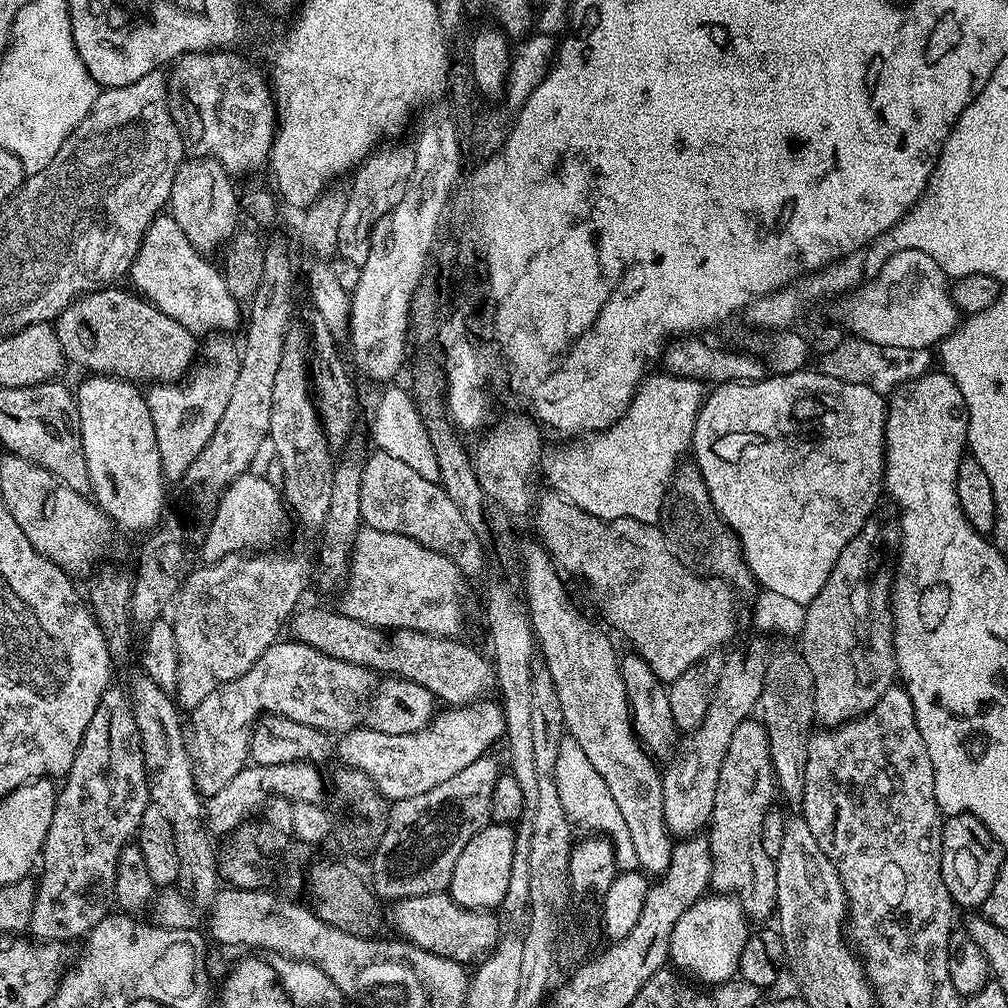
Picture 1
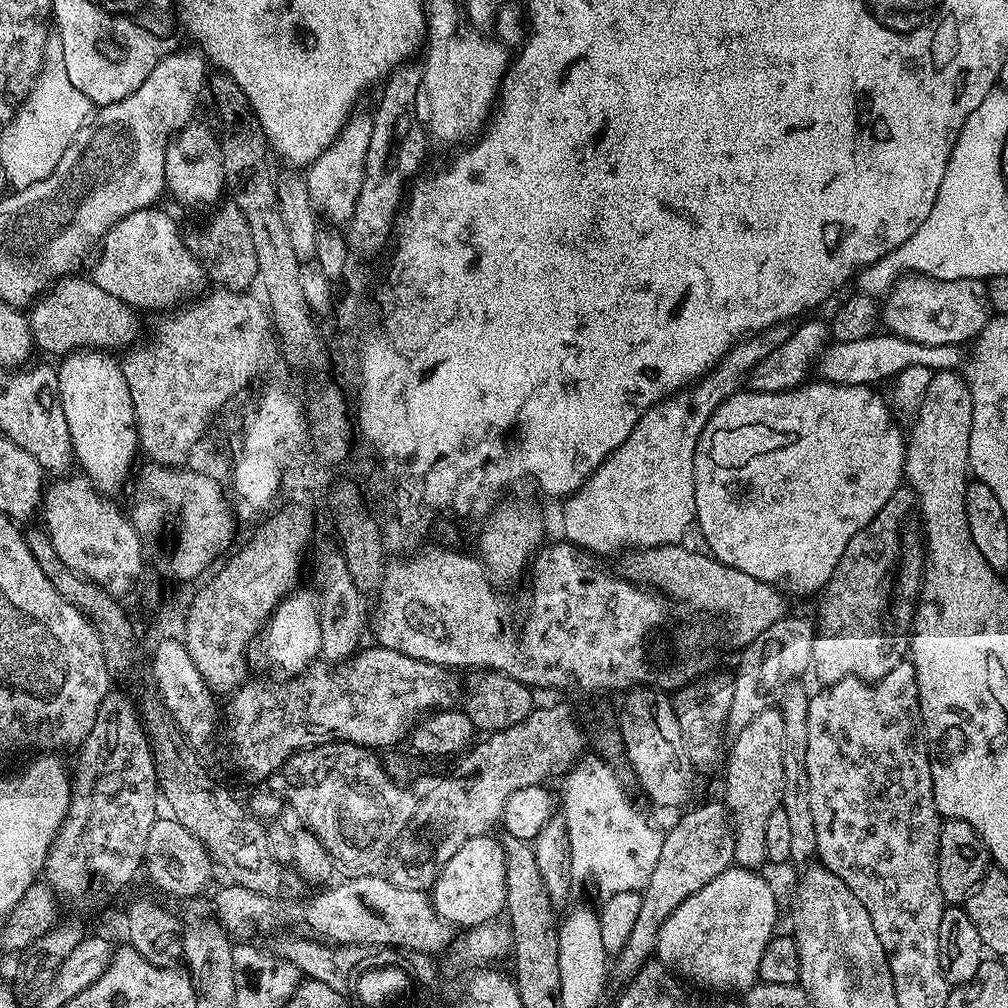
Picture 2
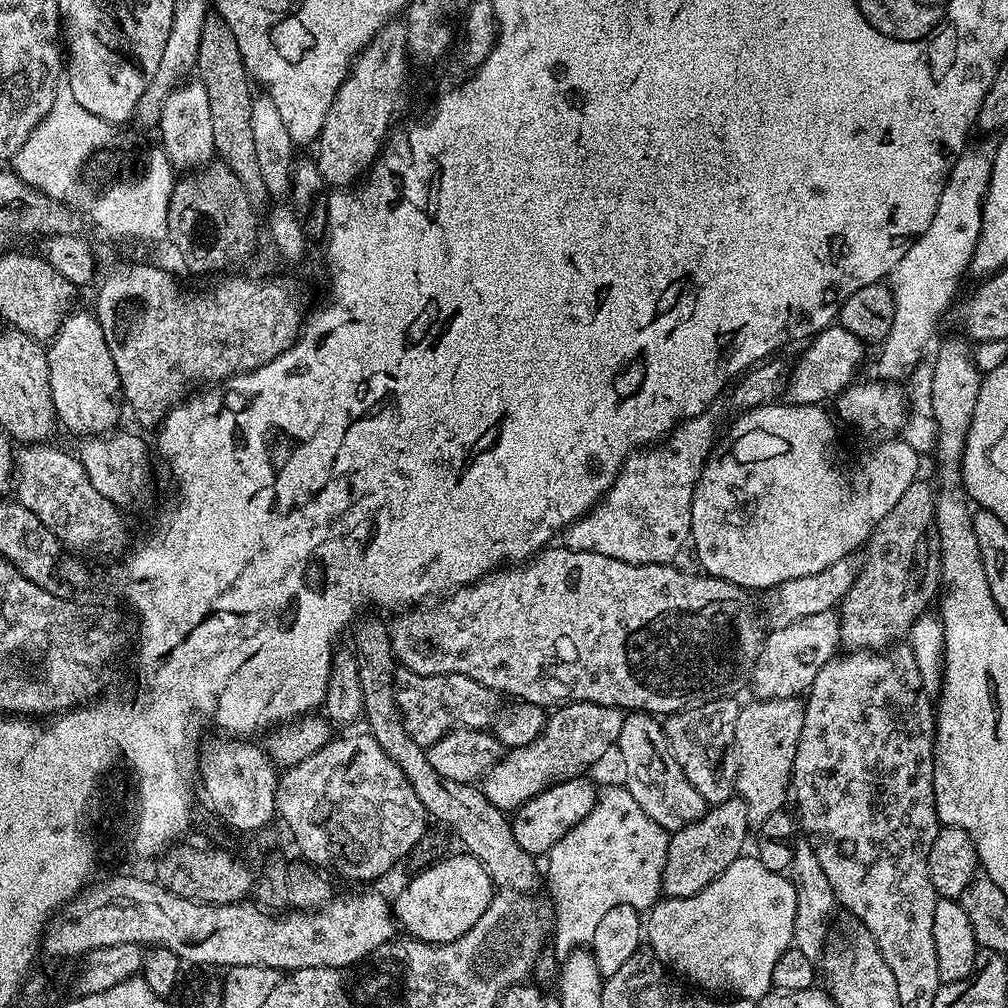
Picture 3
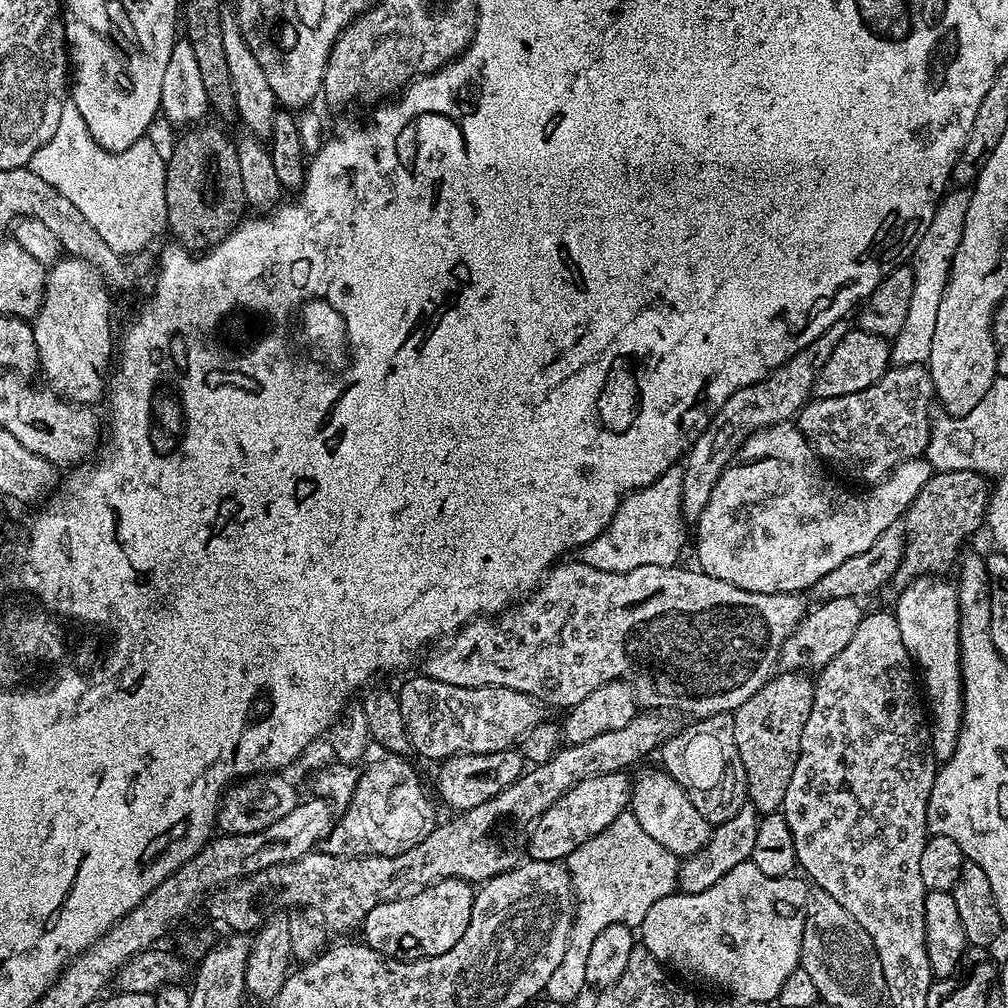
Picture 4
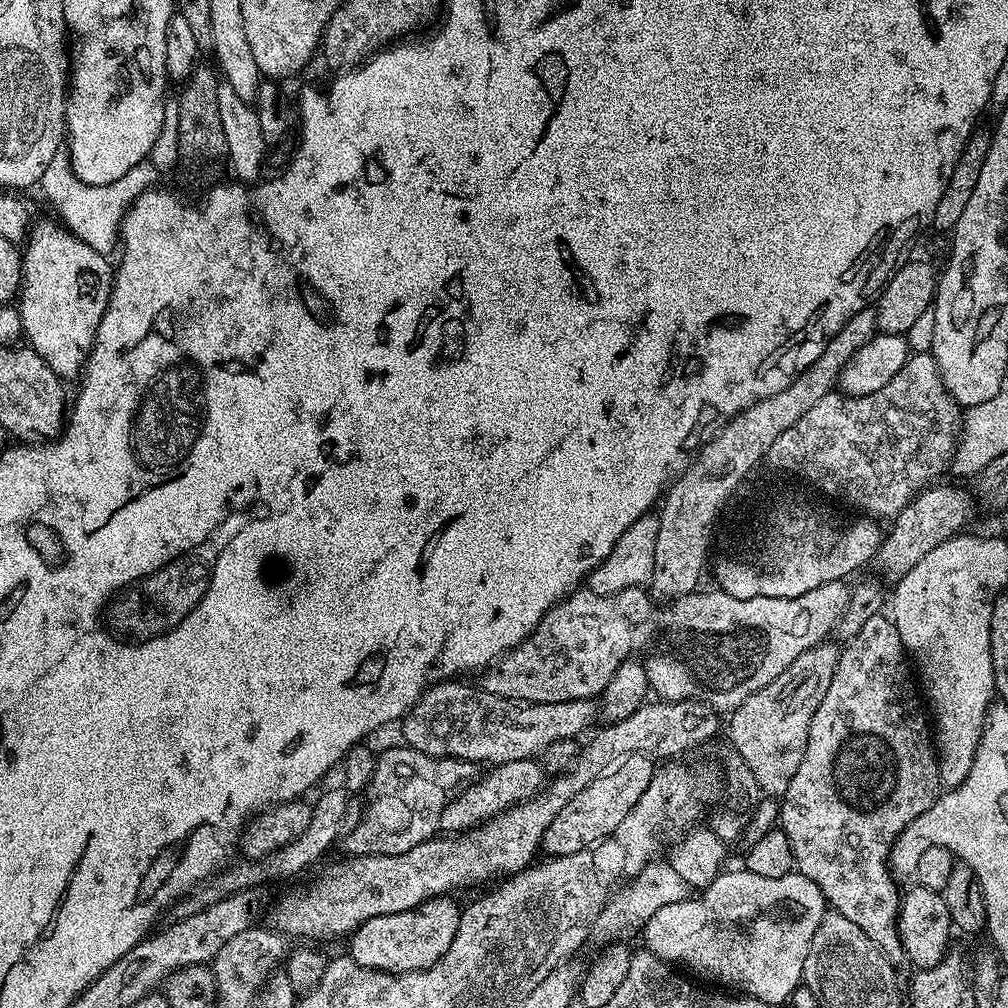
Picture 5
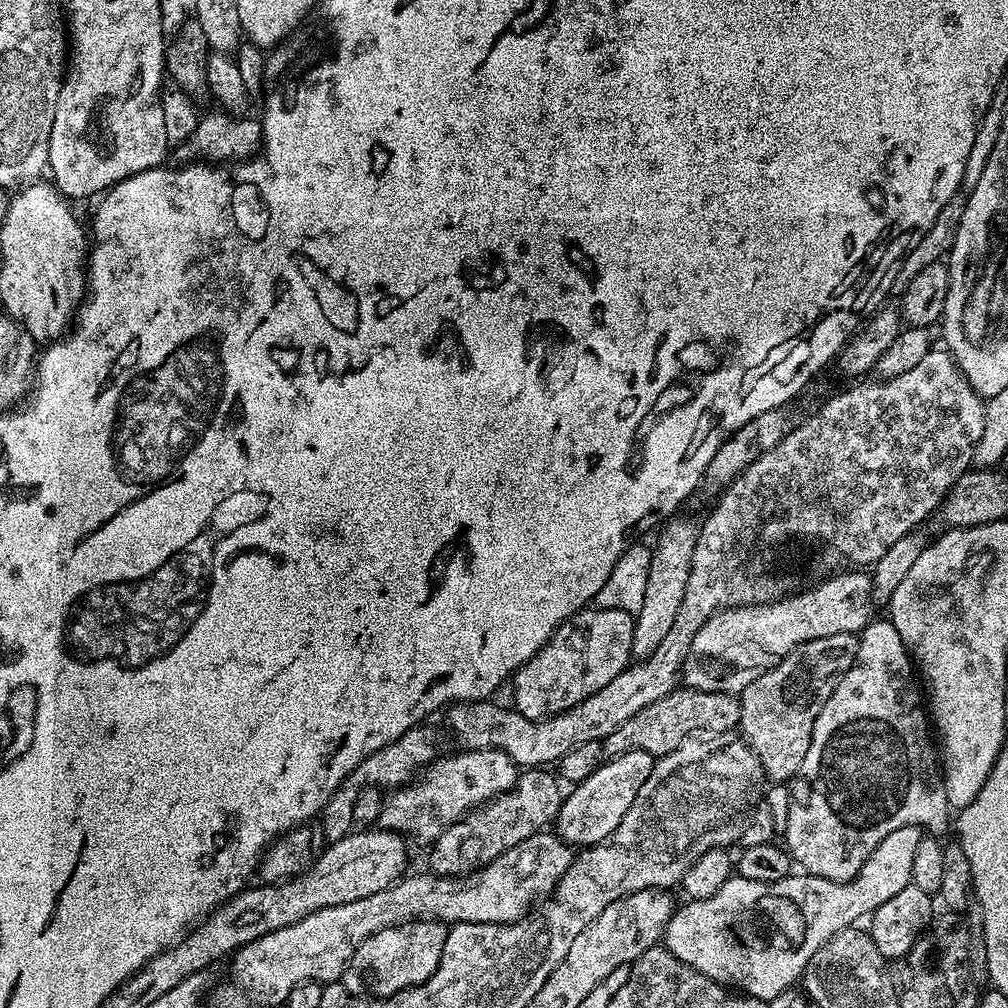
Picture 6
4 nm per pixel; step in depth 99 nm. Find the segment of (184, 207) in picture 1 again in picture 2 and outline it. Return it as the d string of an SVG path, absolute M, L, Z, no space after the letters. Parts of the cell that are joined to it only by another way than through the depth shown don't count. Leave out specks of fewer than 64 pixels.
M191 122L185 125L180 132L176 133L175 136L169 140L168 145L166 146L166 166L164 167L164 187L166 189L167 195L170 197L173 196L180 204L212 204L215 205L217 201L221 199L220 195L225 195L226 185L224 183L224 167L222 166L222 154L220 153L220 141L218 139L217 133L212 132L204 124L198 124L198 122Z

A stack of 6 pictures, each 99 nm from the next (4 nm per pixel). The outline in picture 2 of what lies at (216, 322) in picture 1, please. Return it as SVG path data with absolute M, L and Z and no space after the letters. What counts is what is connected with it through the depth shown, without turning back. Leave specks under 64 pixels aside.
M156 206L143 208L123 216L117 224L112 225L99 245L100 257L90 272L90 279L102 286L106 294L114 294L114 298L128 304L133 310L175 309L181 302L195 297L201 291L200 283L206 280L200 262L192 257L184 245L182 232L176 229L175 222L166 213L158 209Z

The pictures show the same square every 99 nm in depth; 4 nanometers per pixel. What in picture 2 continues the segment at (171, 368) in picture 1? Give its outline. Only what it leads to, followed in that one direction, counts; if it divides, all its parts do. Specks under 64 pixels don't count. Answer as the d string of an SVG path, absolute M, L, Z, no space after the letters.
M80 274L57 280L27 313L33 345L39 351L41 348L44 352L53 352L56 358L81 350L127 349L141 339L140 320L136 316L139 315L131 306L114 298L114 294L106 294L92 279L84 277L83 280Z

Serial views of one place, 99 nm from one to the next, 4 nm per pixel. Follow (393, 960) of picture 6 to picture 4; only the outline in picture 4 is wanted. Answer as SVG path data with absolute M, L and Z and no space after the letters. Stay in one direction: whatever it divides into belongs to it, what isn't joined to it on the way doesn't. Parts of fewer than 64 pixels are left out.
M452 876L429 884L411 894L405 894L390 902L382 902L366 914L362 925L363 943L387 956L402 960L426 960L429 956L446 954L470 926L470 914L474 906L474 888L469 881Z

